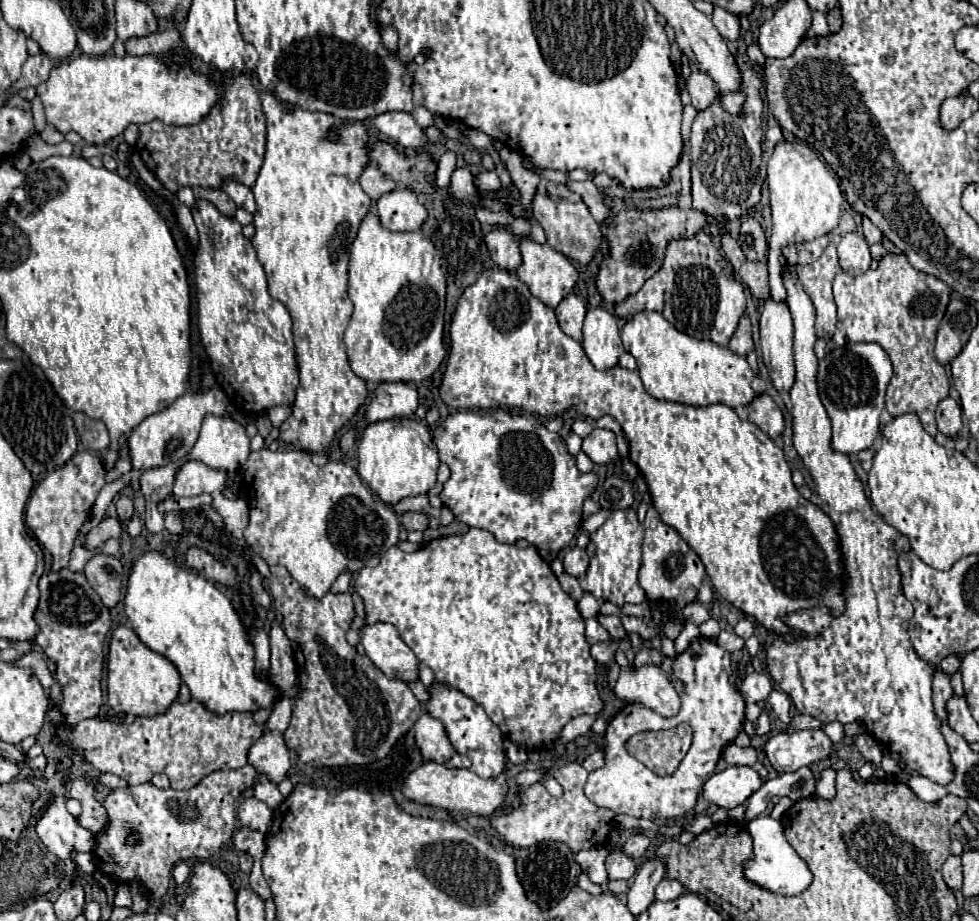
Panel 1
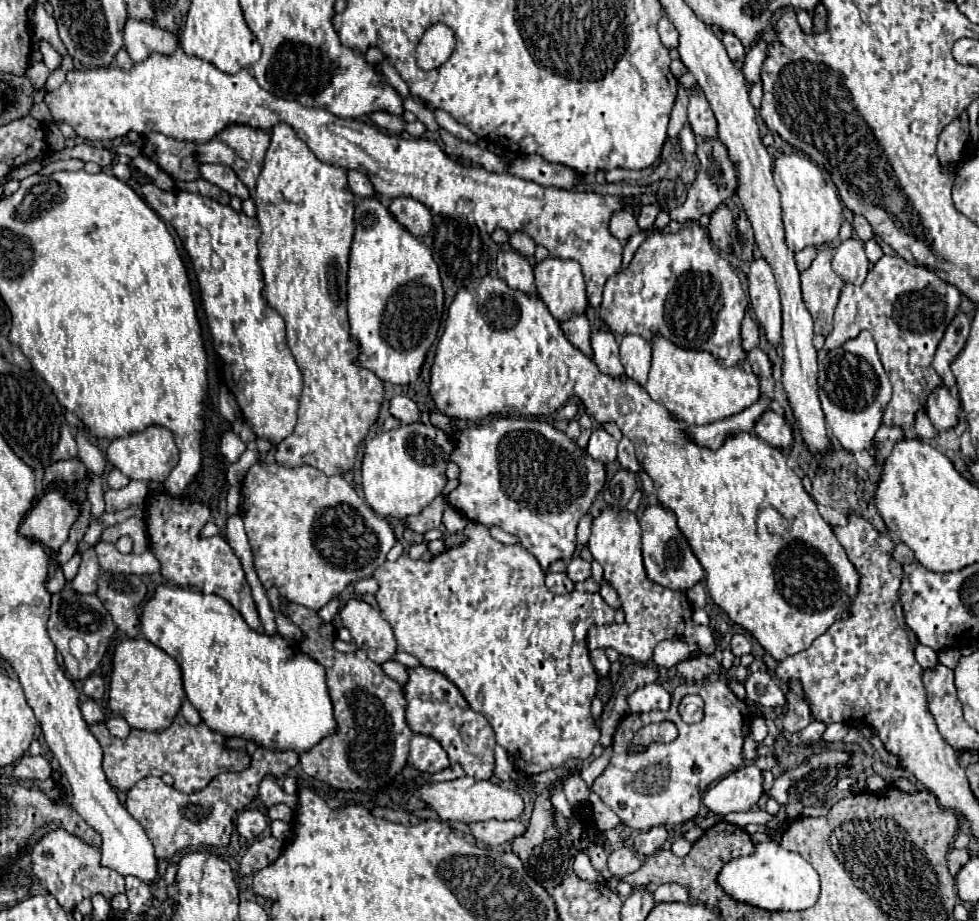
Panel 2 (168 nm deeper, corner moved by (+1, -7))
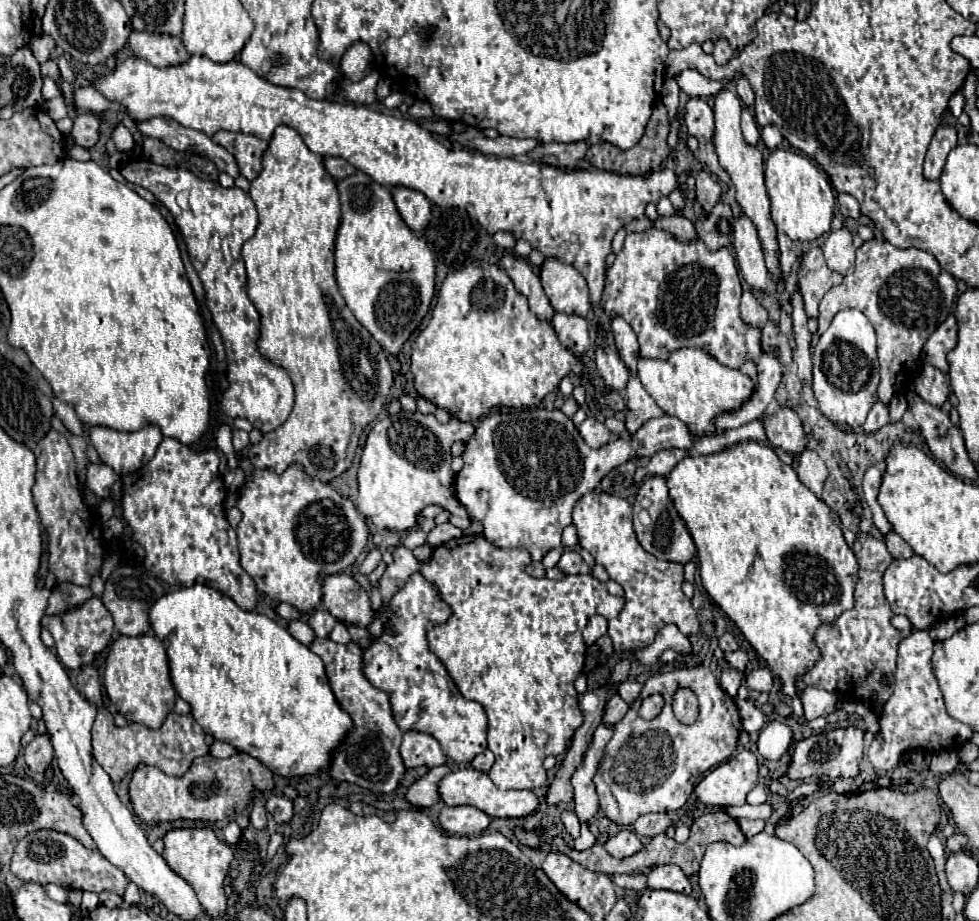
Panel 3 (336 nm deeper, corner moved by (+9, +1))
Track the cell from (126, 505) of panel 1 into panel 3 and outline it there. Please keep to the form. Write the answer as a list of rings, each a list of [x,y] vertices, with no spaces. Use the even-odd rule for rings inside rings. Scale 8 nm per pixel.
[[[104,463],[86,465],[86,487],[100,499],[106,499],[110,495],[110,487],[118,479],[120,479],[120,475],[112,467],[106,467]]]

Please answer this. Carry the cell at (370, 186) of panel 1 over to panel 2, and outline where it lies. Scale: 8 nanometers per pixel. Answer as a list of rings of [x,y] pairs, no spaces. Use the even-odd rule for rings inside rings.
[[[348,171],[348,187],[354,195],[368,199],[368,197],[376,197],[374,185],[370,183],[370,179],[366,175],[362,175],[360,171]]]

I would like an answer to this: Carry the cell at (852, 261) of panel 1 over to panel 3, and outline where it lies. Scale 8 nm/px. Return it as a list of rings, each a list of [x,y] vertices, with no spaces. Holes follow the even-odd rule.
[[[848,229],[832,231],[822,245],[826,263],[832,271],[840,275],[848,275],[854,271],[854,245],[852,245],[852,233]]]

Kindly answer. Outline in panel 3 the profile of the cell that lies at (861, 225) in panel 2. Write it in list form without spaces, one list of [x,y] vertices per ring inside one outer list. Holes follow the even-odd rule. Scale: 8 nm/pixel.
[[[840,193],[838,195],[838,207],[840,207],[840,213],[844,217],[852,217],[852,219],[858,219],[860,217],[858,201],[852,195],[848,195],[848,193]]]

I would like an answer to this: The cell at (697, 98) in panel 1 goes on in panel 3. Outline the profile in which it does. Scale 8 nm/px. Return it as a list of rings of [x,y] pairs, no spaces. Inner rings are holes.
[[[694,97],[686,103],[686,127],[688,127],[688,135],[698,137],[700,144],[710,142],[714,135],[714,111],[712,107],[700,99]]]

